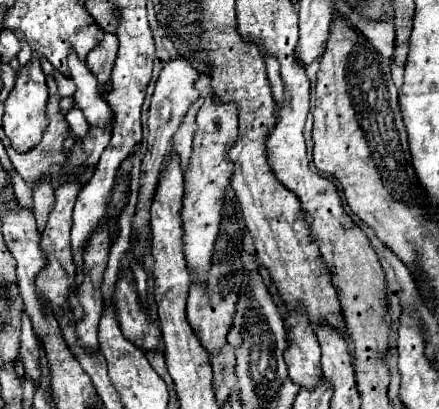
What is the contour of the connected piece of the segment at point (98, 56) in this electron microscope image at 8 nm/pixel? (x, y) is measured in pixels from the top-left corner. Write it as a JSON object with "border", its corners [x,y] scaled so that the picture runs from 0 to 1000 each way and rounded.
{"border":[[[232,76],[228,105],[196,139],[200,164],[210,169],[210,178],[219,178],[223,198],[228,198],[228,227],[237,227],[237,208],[251,193],[251,174],[255,174],[255,159],[264,144],[264,120],[269,120],[264,86]]]}

